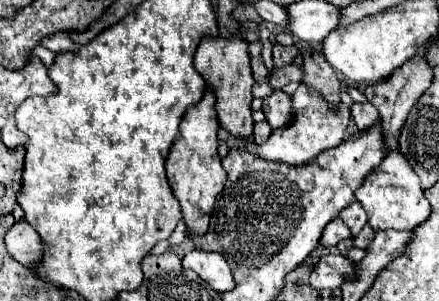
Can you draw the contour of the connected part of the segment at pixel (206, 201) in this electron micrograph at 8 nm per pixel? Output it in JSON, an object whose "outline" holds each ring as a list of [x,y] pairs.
{"outline":[[[207,88],[201,102],[197,102],[185,112],[179,130],[181,130],[181,138],[171,148],[167,164],[165,164],[167,178],[169,178],[169,186],[175,198],[181,204],[183,220],[189,228],[187,234],[205,234],[209,228],[209,218],[213,212],[215,198],[227,182],[227,172],[223,170],[221,158],[217,154],[219,120],[215,112],[215,94],[211,88]]]}

